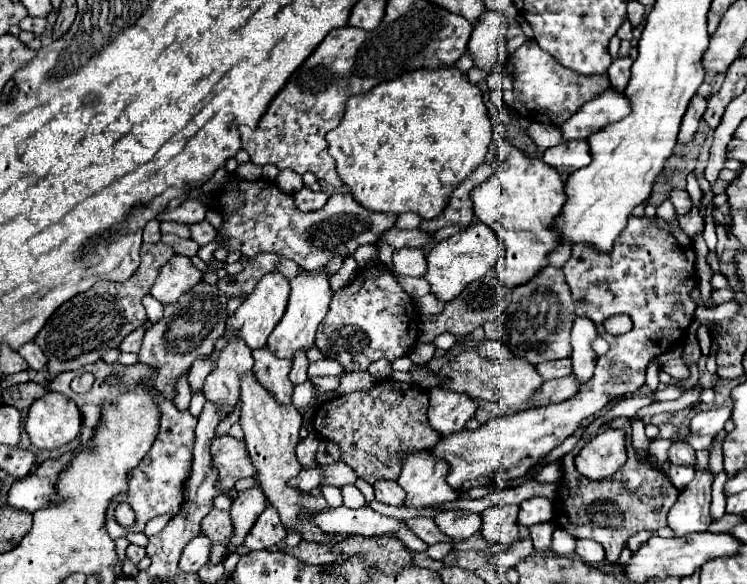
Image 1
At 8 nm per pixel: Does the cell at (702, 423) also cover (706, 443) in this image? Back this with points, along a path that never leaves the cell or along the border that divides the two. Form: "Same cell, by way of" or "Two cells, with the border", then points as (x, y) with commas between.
Two cells, with the border (687, 431), (697, 433), (701, 436), (713, 437)

